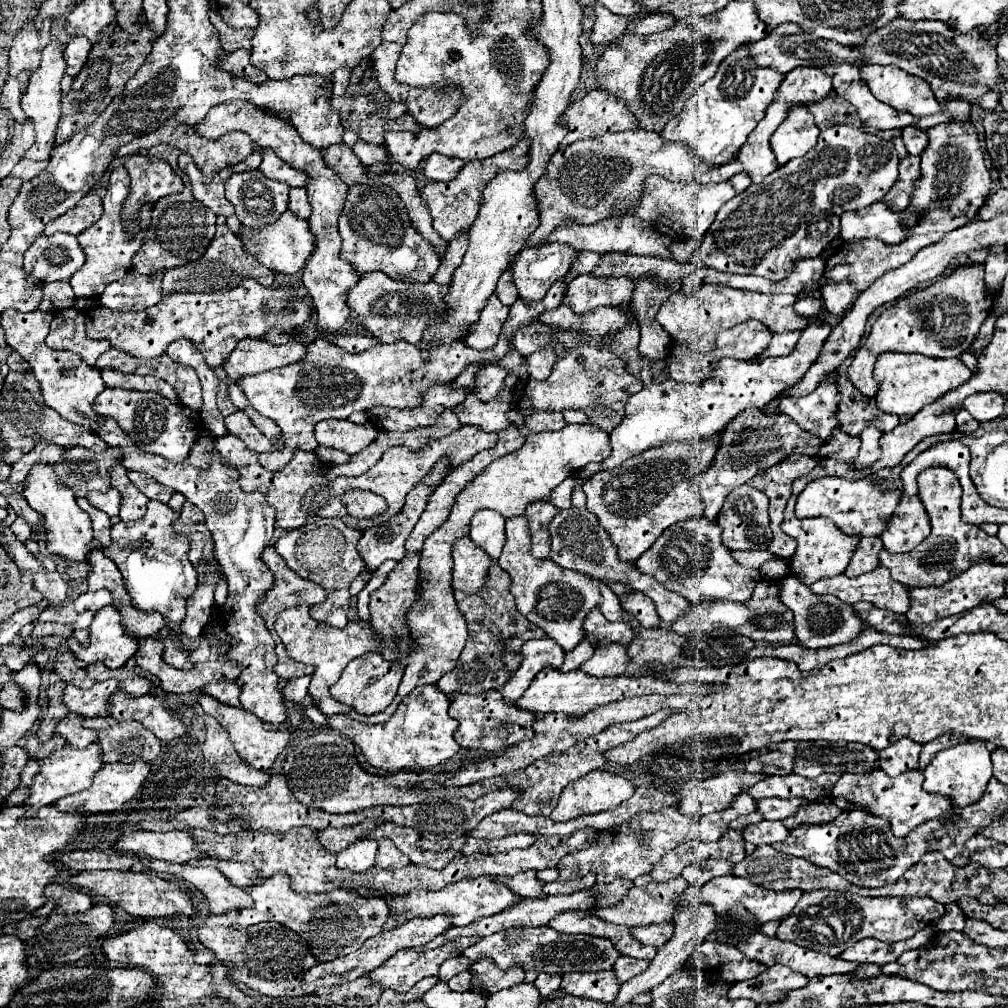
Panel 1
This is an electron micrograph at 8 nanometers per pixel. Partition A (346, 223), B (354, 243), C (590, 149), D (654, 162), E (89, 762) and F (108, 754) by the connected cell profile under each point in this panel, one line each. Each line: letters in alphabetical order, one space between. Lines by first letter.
A B
C D
E
F

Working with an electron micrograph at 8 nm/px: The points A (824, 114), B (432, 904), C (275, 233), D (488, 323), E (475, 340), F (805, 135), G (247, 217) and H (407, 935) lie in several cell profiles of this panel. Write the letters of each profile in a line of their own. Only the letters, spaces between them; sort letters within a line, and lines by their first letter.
A
B
C
D E
F
G
H

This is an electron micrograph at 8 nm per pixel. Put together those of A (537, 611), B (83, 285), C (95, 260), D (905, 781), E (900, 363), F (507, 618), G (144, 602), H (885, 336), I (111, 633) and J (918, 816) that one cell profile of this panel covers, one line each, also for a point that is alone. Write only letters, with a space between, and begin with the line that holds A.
A
B C
D J
E
F
G
H
I

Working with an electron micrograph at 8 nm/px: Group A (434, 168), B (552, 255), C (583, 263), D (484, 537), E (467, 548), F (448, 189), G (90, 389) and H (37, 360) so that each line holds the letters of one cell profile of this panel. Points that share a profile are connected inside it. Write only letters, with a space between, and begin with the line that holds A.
A
B
C
D
E
F
G H

